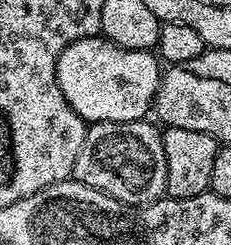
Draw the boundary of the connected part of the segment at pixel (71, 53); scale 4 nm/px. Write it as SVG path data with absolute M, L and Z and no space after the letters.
M98 35L79 39L61 52L55 84L63 91L69 106L87 123L140 121L146 116L145 112L148 114L153 108L162 72L162 66L152 52L121 49L113 41Z

